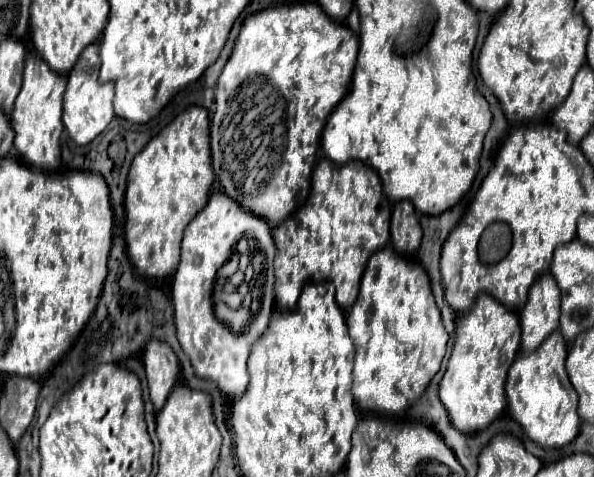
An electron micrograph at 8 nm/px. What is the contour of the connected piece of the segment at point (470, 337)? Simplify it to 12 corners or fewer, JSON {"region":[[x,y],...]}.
{"region":[[480,296],[456,326],[440,382],[452,426],[488,428],[504,378],[520,320]]}

